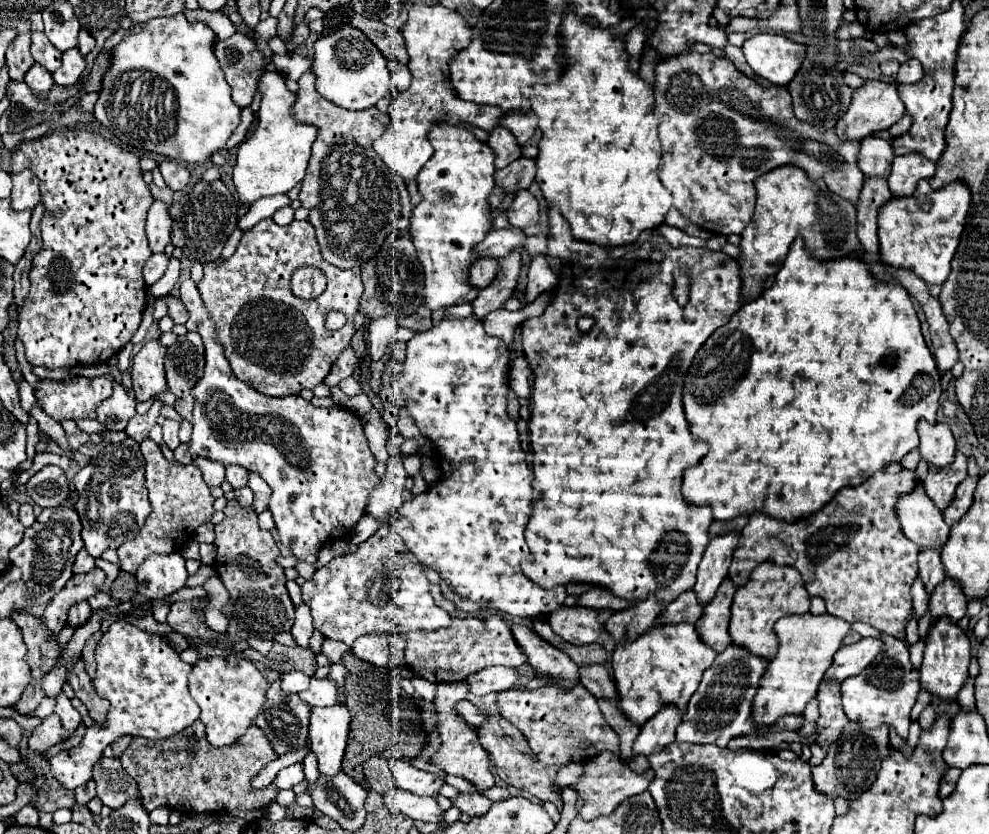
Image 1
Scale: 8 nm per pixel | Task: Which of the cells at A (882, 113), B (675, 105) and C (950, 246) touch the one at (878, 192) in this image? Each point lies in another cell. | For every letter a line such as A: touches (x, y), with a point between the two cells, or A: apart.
A: apart
B: touches (860, 191)
C: touches (877, 226)

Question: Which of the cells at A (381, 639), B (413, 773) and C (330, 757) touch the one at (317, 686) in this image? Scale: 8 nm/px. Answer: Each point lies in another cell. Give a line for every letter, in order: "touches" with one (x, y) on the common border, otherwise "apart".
A: apart
B: apart
C: touches (323, 706)

